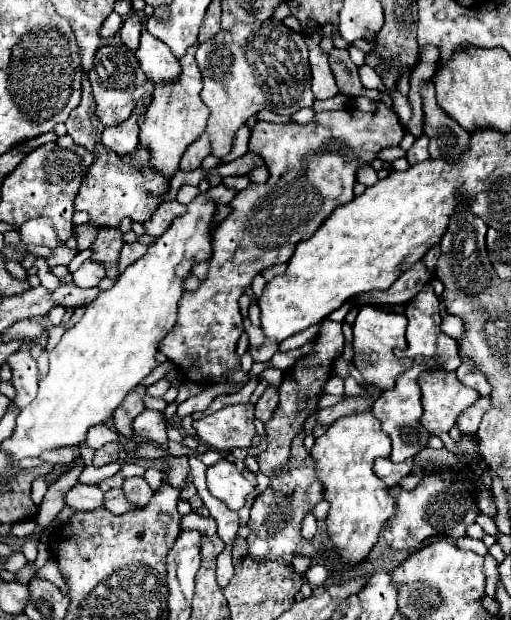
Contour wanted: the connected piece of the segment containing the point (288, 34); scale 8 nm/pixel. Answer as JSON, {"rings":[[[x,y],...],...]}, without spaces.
{"rings":[[[269,19],[269,23],[251,23],[251,25],[245,25],[245,23],[237,23],[233,25],[231,29],[227,31],[219,31],[213,39],[201,43],[195,51],[195,61],[199,65],[199,71],[201,71],[201,77],[203,77],[203,91],[201,91],[201,99],[203,103],[209,107],[211,115],[209,115],[209,123],[207,123],[207,133],[211,137],[211,153],[217,155],[217,157],[225,157],[231,149],[233,149],[233,141],[235,141],[235,133],[245,125],[247,117],[253,115],[253,113],[259,113],[261,109],[271,109],[275,113],[281,113],[281,115],[291,115],[295,113],[297,109],[301,107],[311,107],[315,97],[313,97],[313,91],[311,91],[311,69],[309,69],[309,61],[307,61],[307,47],[305,47],[305,39],[301,37],[301,33],[285,27],[281,21],[275,21],[275,19]]]}

